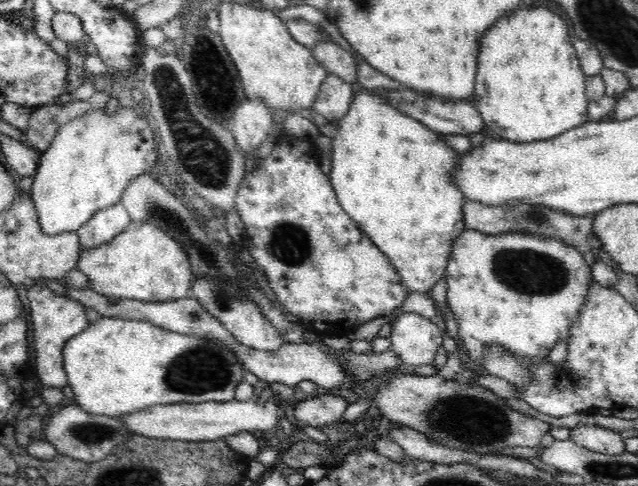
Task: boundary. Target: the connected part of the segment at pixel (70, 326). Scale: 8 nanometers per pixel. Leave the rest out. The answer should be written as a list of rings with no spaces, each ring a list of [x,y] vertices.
[[[35,284],[27,287],[27,296],[34,328],[34,348],[37,354],[35,374],[45,387],[62,388],[68,384],[63,363],[64,346],[72,336],[83,332],[90,325],[85,315],[85,307],[79,301],[67,296],[57,296],[49,288]]]

